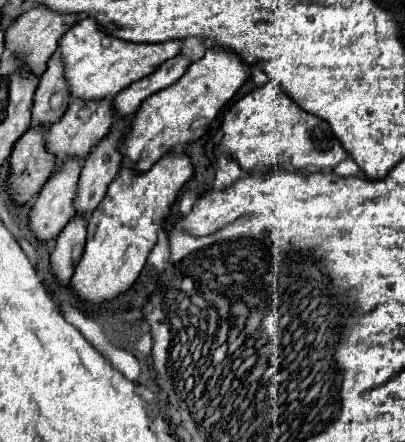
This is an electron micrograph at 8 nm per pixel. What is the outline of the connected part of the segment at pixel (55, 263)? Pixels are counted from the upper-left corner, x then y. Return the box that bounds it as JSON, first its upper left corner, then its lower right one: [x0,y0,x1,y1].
[51,215,87,285]

